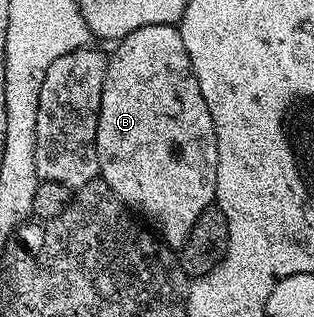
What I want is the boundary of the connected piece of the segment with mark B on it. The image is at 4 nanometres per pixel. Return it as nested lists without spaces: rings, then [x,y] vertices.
[[[176,24],[139,28],[129,36],[123,36],[113,48],[116,49],[108,56],[98,110],[98,176],[121,204],[135,210],[145,221],[156,223],[155,231],[169,248],[179,250],[184,247],[190,230],[194,230],[198,214],[213,207],[216,199],[218,138],[214,122]]]

